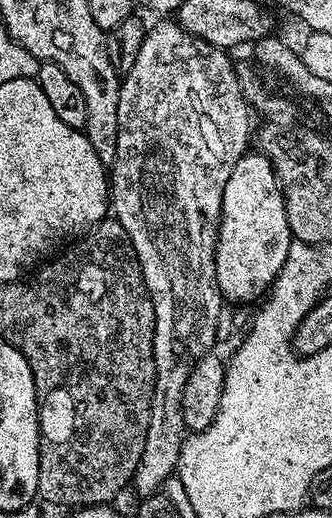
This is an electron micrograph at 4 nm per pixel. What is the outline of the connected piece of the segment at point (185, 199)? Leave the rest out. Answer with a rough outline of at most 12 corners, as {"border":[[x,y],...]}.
{"border":[[147,30],[113,218],[154,306],[133,490],[177,472],[224,315],[214,247],[251,108],[221,47]]}

